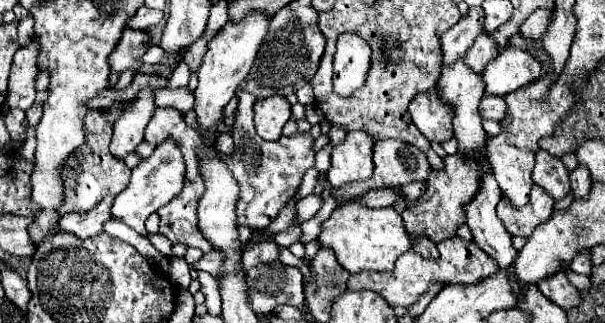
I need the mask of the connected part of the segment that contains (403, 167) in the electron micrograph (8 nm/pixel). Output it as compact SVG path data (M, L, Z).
M381 140L381 142L375 142L373 146L373 160L375 160L375 174L373 178L354 182L343 188L335 188L333 190L334 198L341 200L343 196L361 196L369 190L377 190L385 188L385 186L405 186L409 182L425 182L427 180L427 174L429 174L429 164L427 164L427 158L423 156L423 152L415 146L409 146L401 140Z

